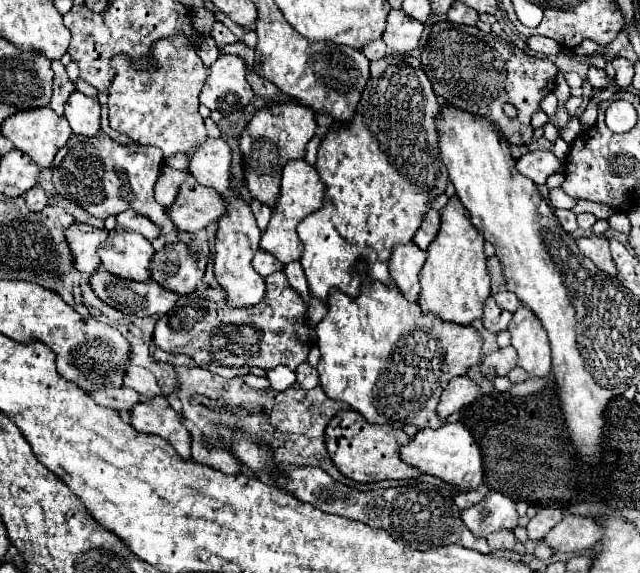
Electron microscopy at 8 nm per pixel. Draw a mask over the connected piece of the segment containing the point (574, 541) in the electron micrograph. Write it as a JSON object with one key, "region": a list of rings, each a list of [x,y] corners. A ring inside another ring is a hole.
{"region":[[[566,515],[542,541],[554,551],[554,553],[578,553],[592,549],[602,533],[602,529],[592,517],[578,517],[578,515]]]}

